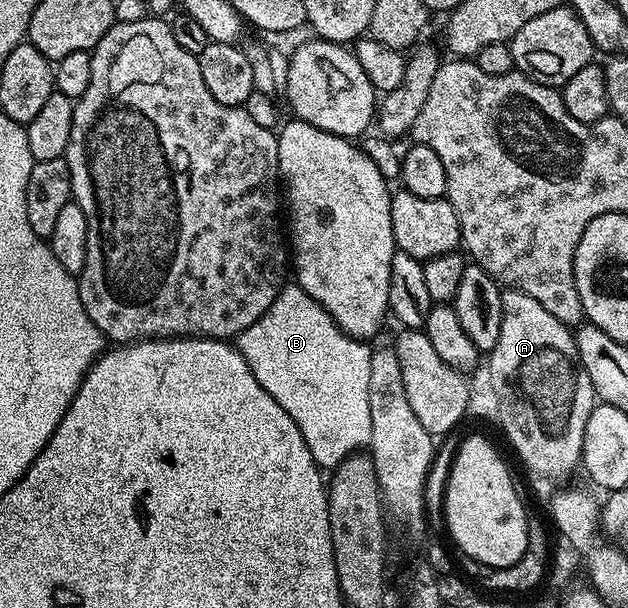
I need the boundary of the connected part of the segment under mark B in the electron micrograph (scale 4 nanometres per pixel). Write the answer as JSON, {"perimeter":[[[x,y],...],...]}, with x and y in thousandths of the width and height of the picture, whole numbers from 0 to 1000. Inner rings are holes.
{"perimeter":[[[454,465],[443,490],[430,497],[430,510],[424,510],[404,536],[374,553],[373,569],[385,589],[392,589],[392,602],[398,602],[404,622],[411,622],[411,635],[468,688],[468,701],[481,707],[481,720],[487,720],[487,734],[494,734],[494,747],[511,771],[533,773],[546,757],[591,732],[589,589],[594,574],[581,561],[549,549],[522,512],[506,503],[476,467]]]}

